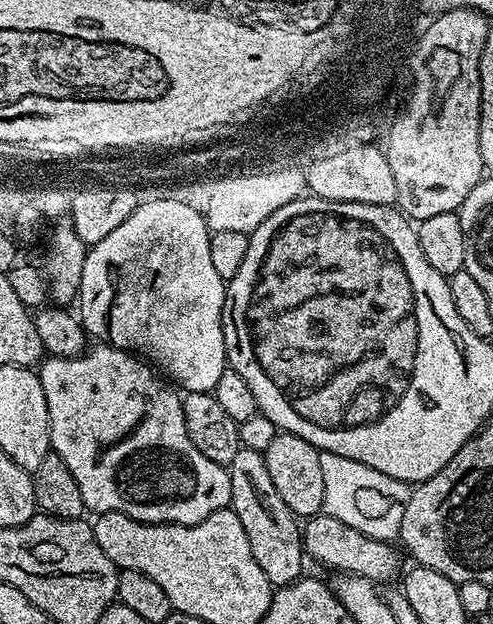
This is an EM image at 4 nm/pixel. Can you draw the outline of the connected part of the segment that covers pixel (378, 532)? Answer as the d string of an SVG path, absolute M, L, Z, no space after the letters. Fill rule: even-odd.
M319 451L319 463L323 469L324 511L328 515L339 518L339 522L376 540L393 542L400 537L403 510L407 510L410 485L402 480L387 478L387 474L379 474L379 470L363 466L363 462L339 458L339 454Z

